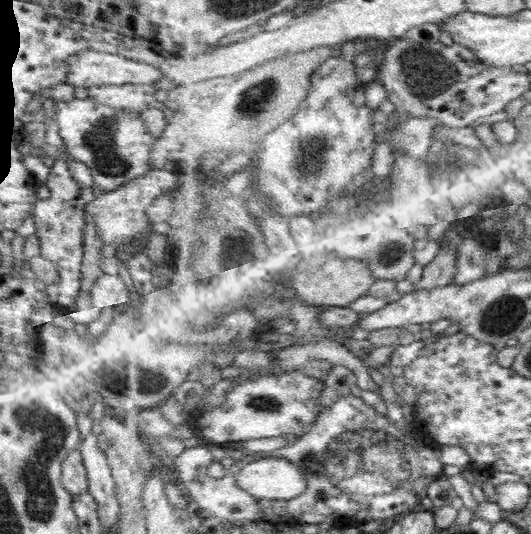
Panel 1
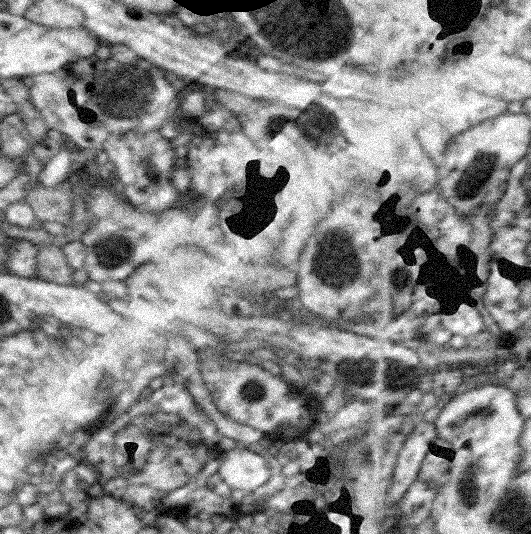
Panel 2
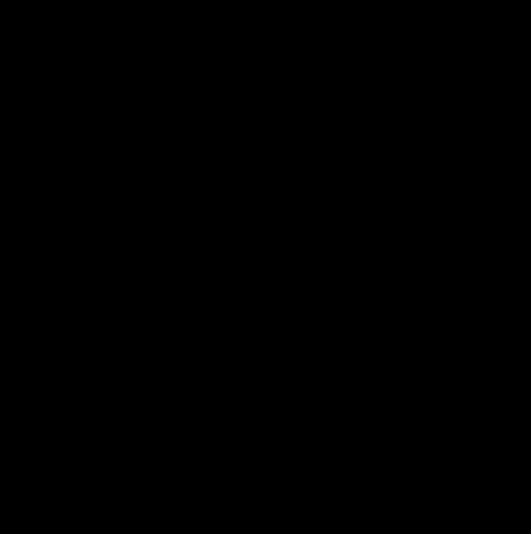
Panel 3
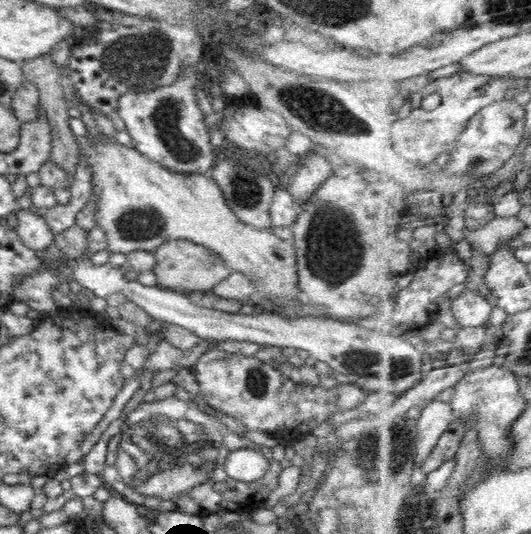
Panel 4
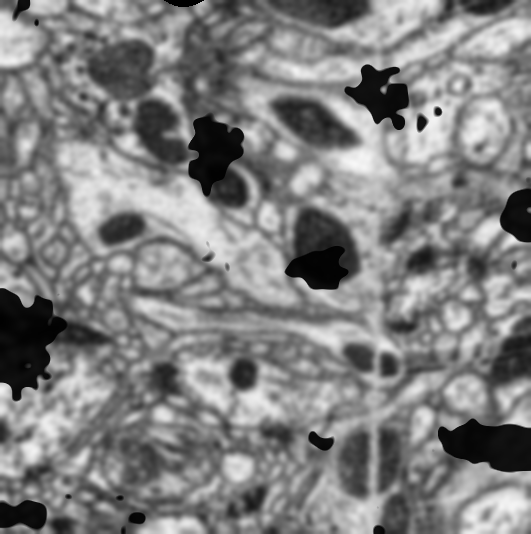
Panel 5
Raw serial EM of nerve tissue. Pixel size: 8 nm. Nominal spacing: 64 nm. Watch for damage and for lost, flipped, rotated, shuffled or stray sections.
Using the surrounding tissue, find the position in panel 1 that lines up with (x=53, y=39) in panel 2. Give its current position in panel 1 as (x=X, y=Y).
(x=500, y=29)

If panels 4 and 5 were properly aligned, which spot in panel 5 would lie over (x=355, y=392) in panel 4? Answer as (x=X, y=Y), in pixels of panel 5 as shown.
(x=350, y=385)

